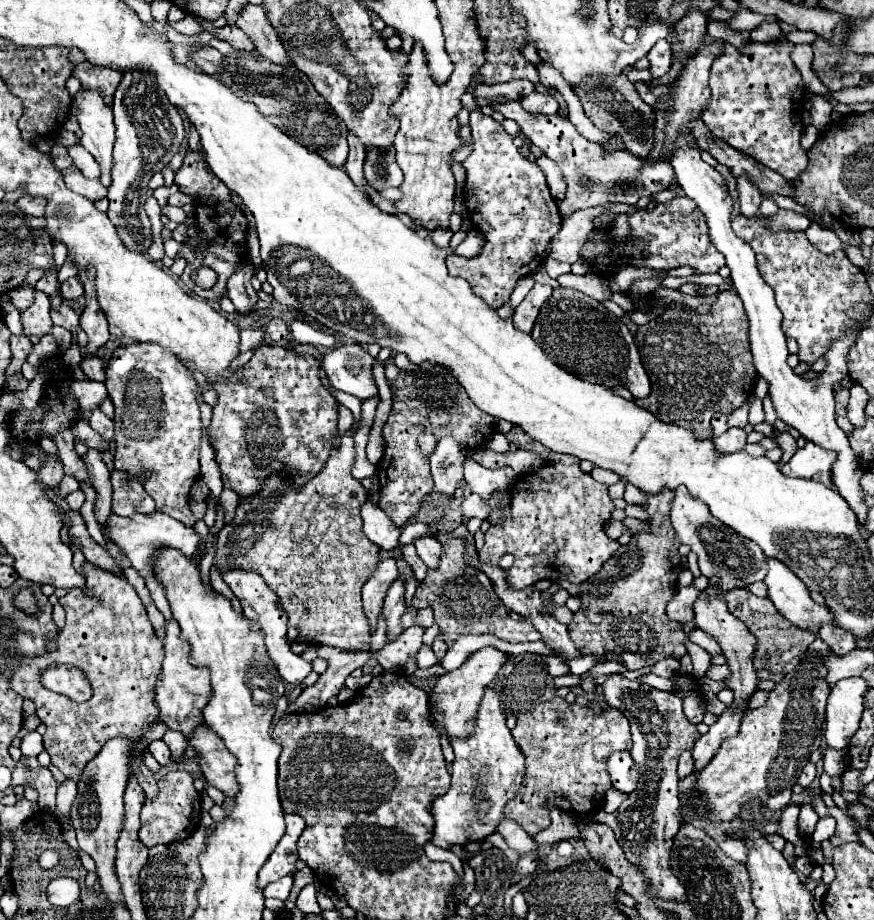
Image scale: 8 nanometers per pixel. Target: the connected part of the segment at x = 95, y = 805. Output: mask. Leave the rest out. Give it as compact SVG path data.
M110 740L104 744L102 752L88 762L78 782L78 796L72 804L70 822L76 830L80 850L88 852L96 862L96 874L102 886L102 892L116 904L124 904L122 888L114 870L116 860L116 840L124 824L124 788L128 780L128 740Z

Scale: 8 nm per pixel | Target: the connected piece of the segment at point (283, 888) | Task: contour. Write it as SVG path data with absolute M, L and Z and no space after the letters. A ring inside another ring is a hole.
M284 876L272 884L268 884L264 888L264 896L266 898L280 898L280 900L288 900L288 894L290 894L290 888L292 888L292 876Z

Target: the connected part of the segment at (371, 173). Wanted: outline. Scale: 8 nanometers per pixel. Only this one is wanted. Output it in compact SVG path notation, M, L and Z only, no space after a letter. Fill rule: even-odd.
M394 146L366 148L364 178L368 180L368 186L372 186L374 190L384 190L384 188L398 188L402 184L404 174L396 164L394 154L396 154Z

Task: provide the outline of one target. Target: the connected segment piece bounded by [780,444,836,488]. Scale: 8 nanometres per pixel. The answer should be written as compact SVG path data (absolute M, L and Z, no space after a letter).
M806 444L802 450L798 450L788 460L788 464L782 464L780 470L786 476L816 480L816 482L822 482L824 486L832 488L832 480L830 480L832 460L836 460L836 456L832 456L832 452L828 452L824 448L816 448L816 444Z

